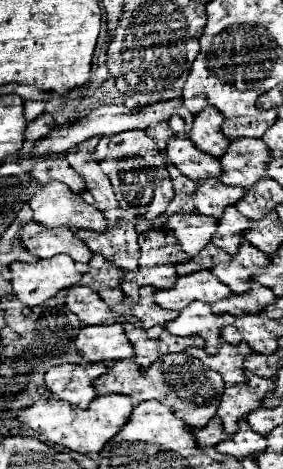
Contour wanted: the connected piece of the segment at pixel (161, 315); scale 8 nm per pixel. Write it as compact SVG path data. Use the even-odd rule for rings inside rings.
M141 296L139 302L133 304L123 304L123 314L133 314L139 318L139 322L143 324L143 328L151 328L147 330L149 338L159 338L161 336L161 328L165 328L167 322L175 320L179 314L173 314L171 310L161 308L153 296ZM153 326L161 326L161 328L153 328Z

